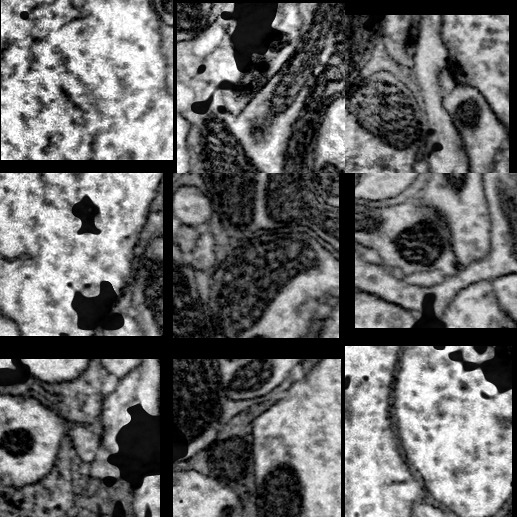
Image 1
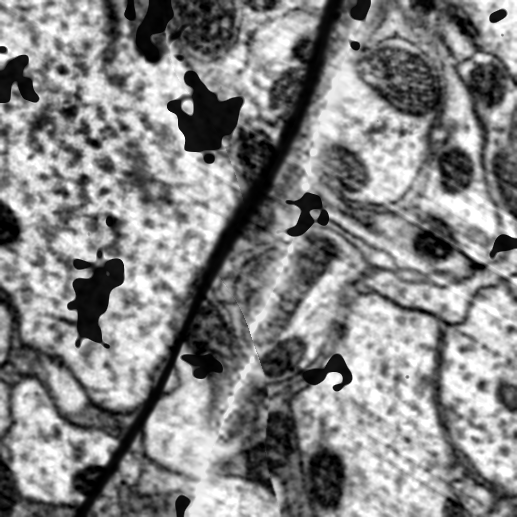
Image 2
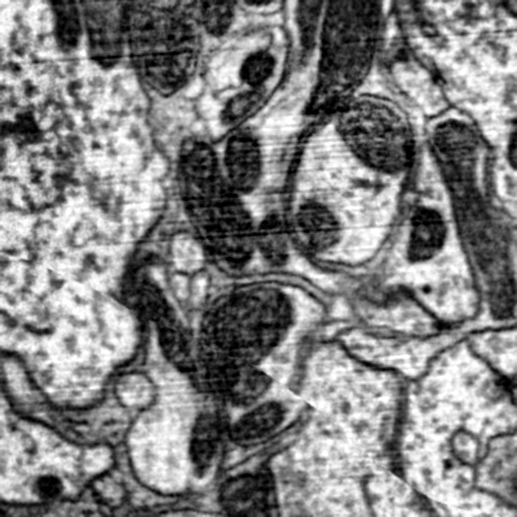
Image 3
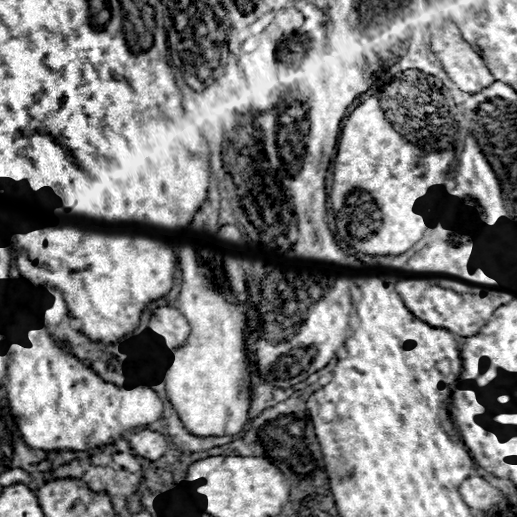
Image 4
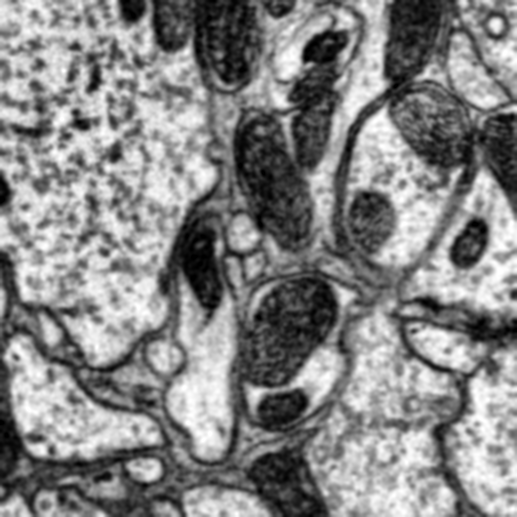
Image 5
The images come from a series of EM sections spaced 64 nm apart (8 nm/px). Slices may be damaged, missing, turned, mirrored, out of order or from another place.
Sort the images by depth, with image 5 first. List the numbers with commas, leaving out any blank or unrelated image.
5, 4, 3, 2, 1

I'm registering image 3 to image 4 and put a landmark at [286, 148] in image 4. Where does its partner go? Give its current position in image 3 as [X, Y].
[241, 162]

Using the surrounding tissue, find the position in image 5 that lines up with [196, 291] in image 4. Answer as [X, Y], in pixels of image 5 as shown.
[195, 332]

